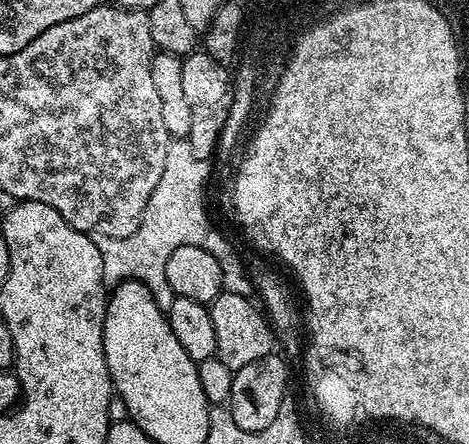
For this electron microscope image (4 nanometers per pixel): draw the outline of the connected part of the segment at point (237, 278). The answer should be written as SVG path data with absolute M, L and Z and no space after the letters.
M186 139L171 140L168 155L164 155L164 175L160 175L160 183L156 183L156 191L152 191L152 199L148 199L148 207L144 207L144 215L140 219L140 227L127 237L106 237L102 233L93 234L96 247L104 263L104 275L107 286L121 285L123 281L137 279L151 290L165 290L168 285L164 259L169 257L176 247L191 245L204 247L208 255L216 255L216 263L220 263L222 272L222 288L232 295L244 295L253 298L256 290L247 266L242 266L236 250L230 241L210 222L206 214L206 168L207 162L196 159L190 150L190 142Z

